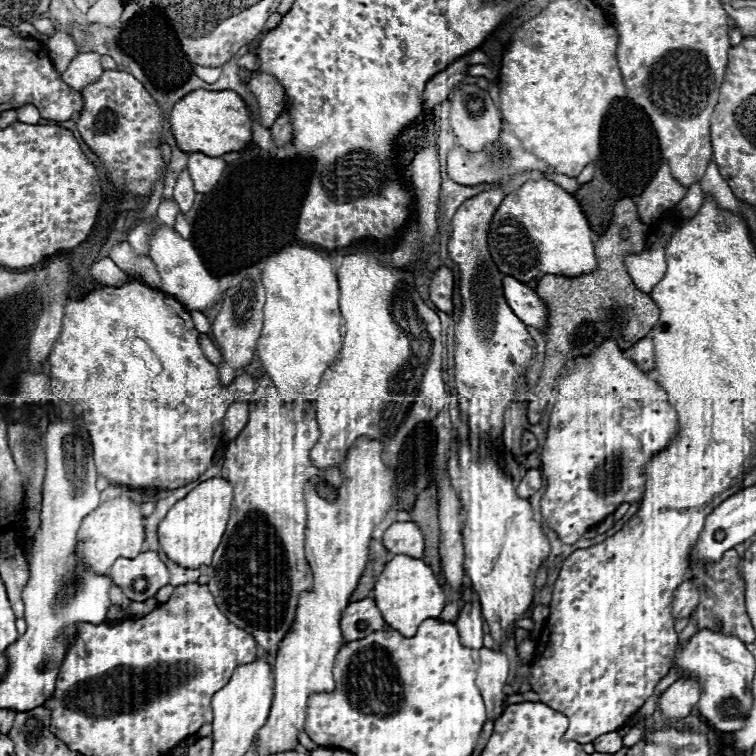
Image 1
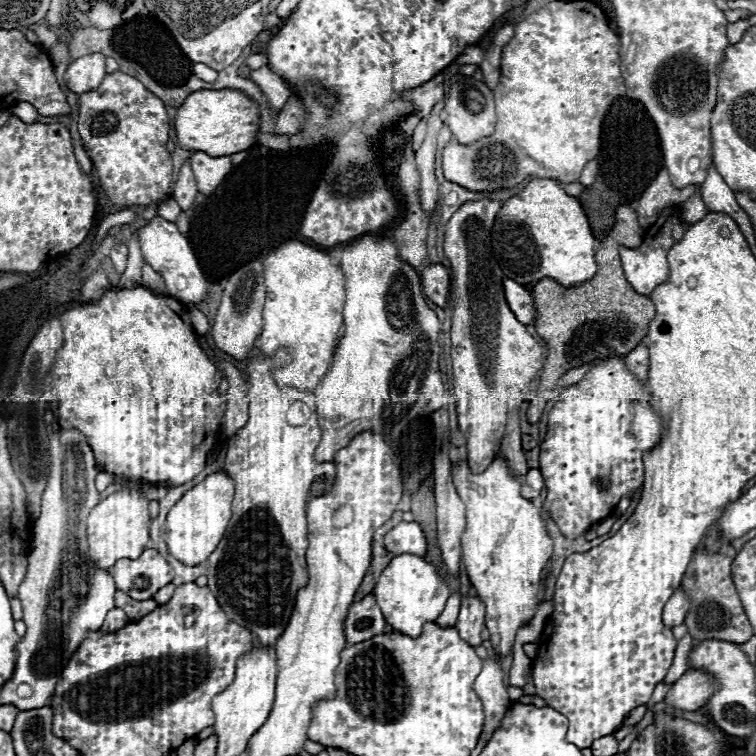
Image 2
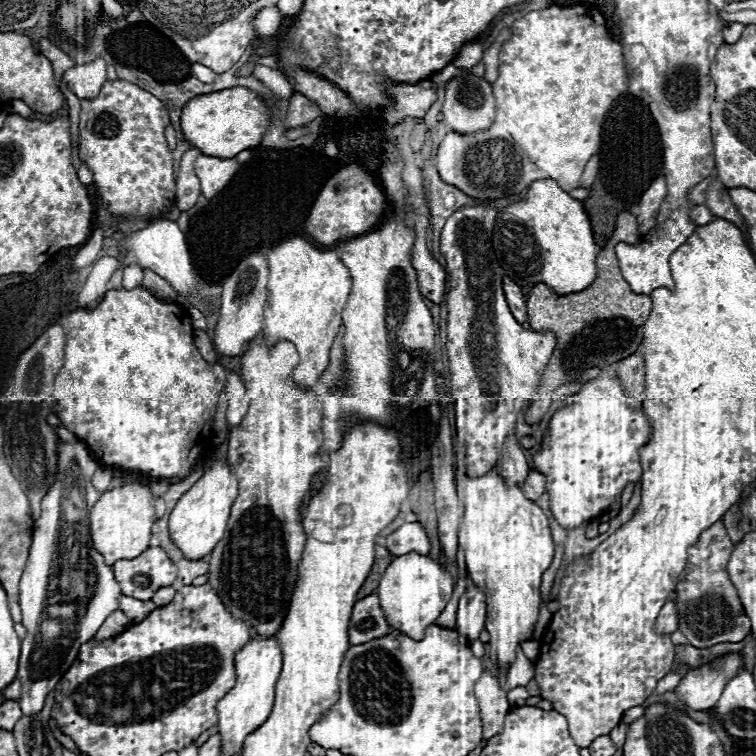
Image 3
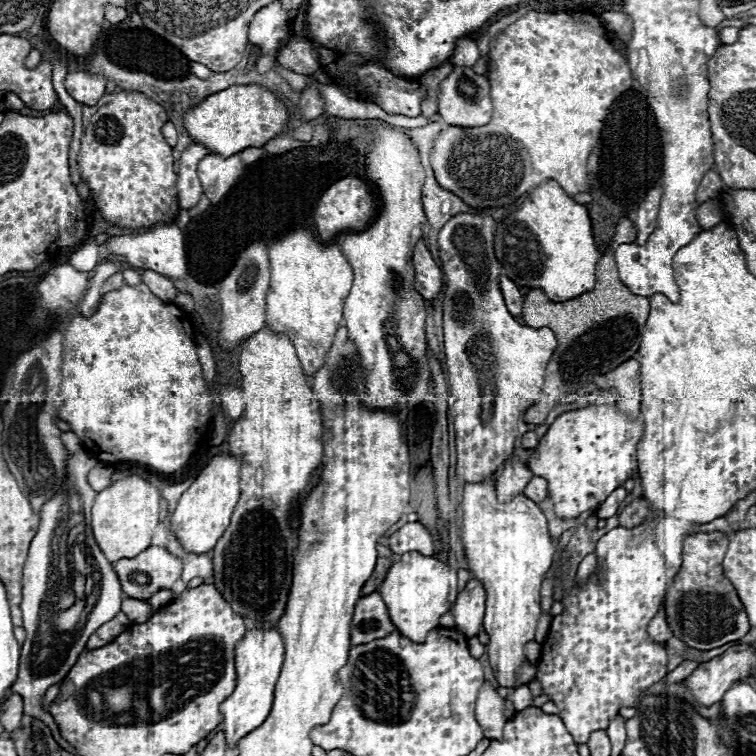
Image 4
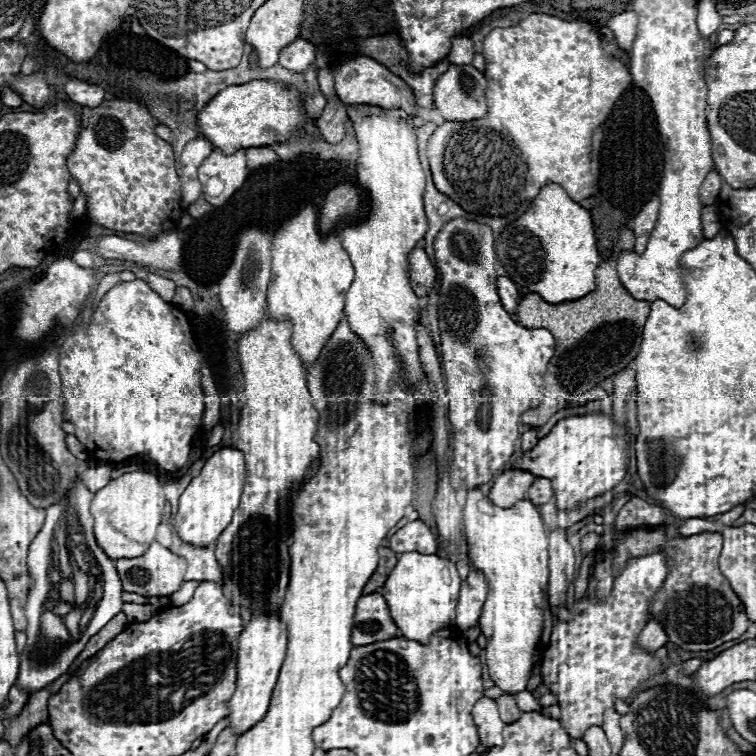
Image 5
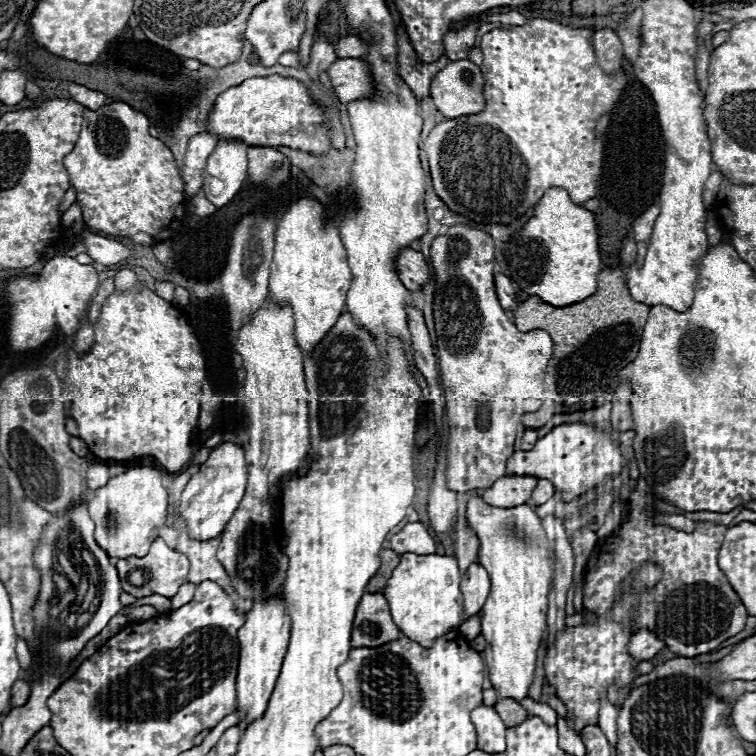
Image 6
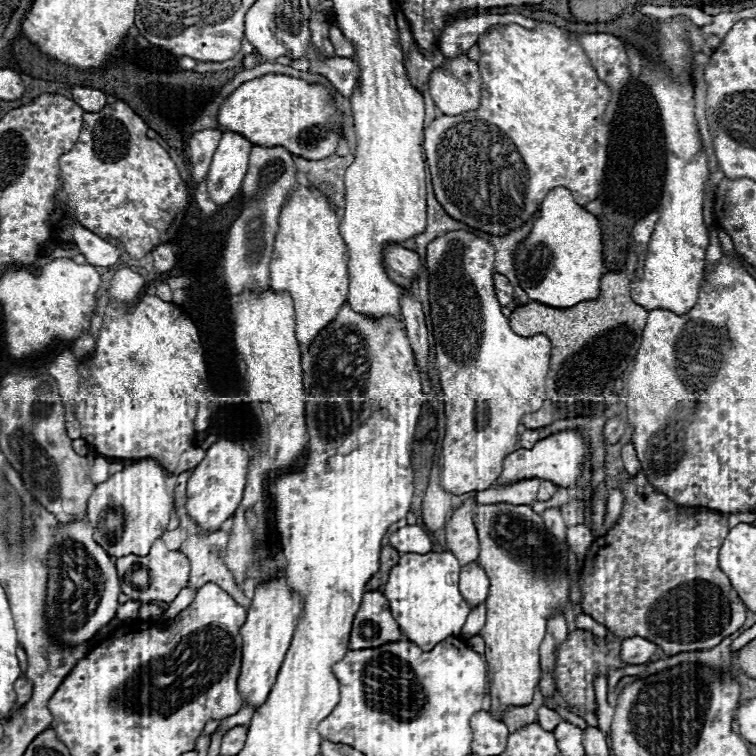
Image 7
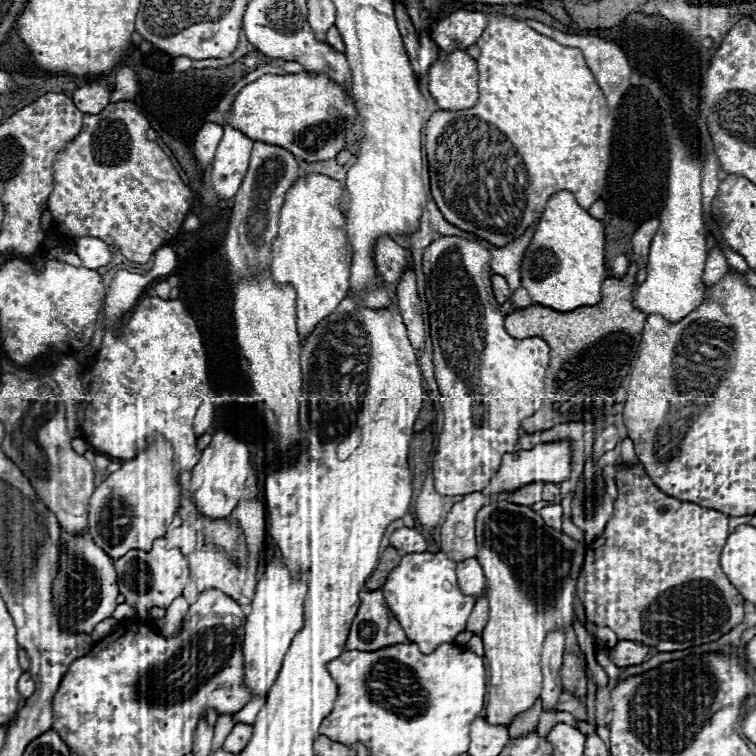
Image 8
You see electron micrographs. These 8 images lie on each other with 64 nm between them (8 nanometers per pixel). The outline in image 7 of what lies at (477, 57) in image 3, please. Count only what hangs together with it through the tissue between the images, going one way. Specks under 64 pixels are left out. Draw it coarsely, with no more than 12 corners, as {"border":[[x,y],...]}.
{"border":[[522,14],[460,16],[444,26],[446,58],[462,56],[494,24],[534,28]]}

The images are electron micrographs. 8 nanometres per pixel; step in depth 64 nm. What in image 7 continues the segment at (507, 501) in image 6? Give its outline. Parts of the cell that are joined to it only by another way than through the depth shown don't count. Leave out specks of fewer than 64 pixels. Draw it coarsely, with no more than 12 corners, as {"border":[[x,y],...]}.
{"border":[[538,478],[494,484],[474,496],[476,504],[530,504]]}

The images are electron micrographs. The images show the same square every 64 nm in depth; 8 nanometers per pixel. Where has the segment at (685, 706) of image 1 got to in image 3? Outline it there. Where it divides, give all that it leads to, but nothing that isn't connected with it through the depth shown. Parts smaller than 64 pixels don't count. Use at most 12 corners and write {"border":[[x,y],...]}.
{"border":[[744,656],[688,670],[676,686],[690,710],[708,710]]}

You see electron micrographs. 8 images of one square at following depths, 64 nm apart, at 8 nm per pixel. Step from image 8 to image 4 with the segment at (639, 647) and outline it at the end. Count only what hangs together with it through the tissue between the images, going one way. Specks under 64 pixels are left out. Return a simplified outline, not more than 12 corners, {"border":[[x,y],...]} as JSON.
{"border":[[660,610],[648,624],[648,636],[666,642],[672,630],[666,610]]}

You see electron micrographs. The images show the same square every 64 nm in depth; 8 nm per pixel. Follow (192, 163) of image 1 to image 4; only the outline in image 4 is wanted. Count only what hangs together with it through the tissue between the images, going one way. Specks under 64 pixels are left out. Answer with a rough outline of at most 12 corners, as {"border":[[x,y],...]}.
{"border":[[240,154],[198,164],[204,195],[220,202],[244,172]]}

